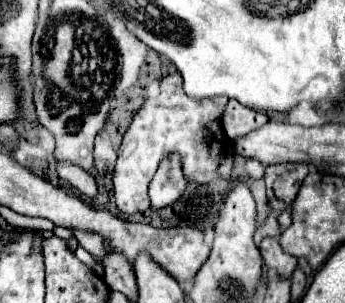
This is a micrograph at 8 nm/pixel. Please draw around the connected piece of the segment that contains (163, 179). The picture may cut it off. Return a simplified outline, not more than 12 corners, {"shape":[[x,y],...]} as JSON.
{"shape":[[169,154],[149,184],[151,208],[183,194],[181,158]]}

